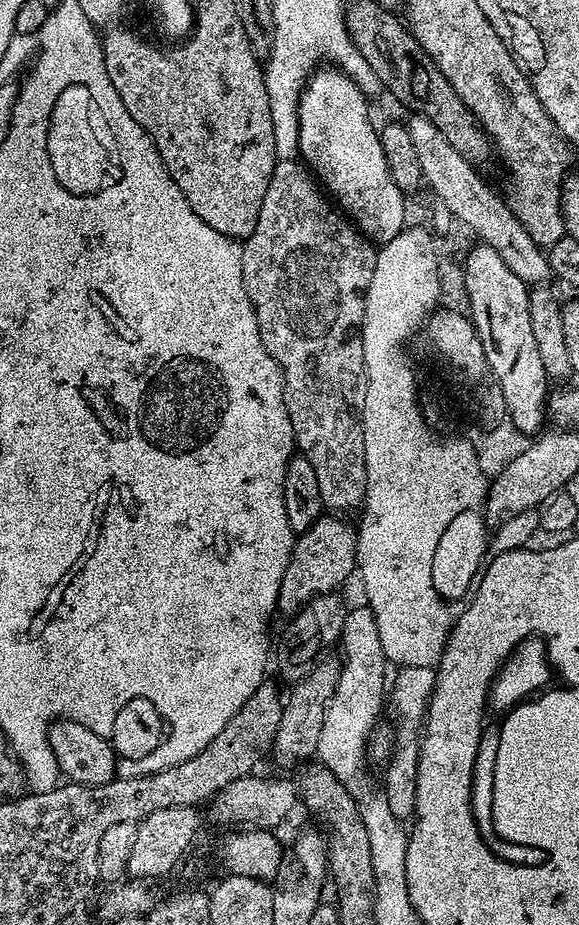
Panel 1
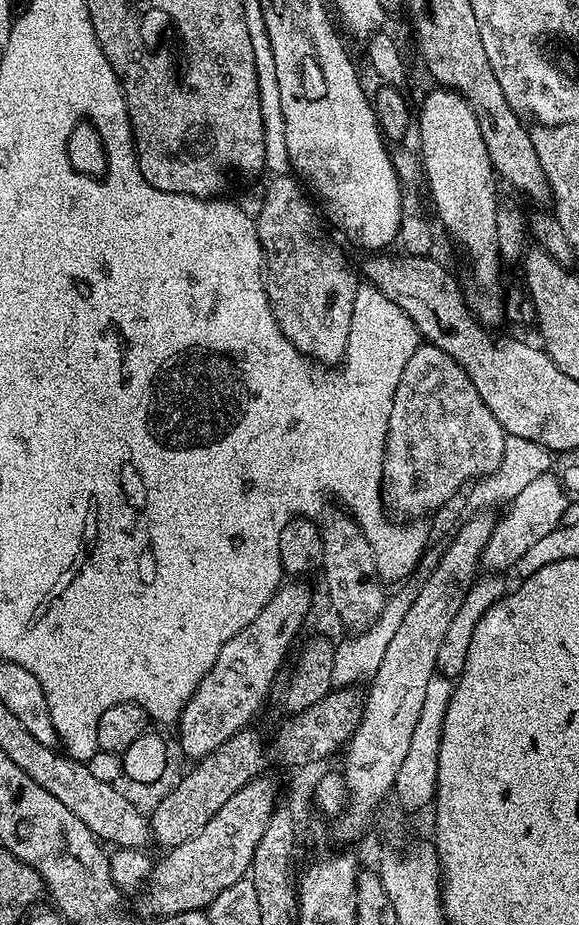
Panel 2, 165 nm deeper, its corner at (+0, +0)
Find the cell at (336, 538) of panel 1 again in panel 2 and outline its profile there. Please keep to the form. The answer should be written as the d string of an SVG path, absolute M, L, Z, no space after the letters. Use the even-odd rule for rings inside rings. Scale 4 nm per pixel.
M304 582L281 583L270 602L258 610L258 618L254 618L250 626L238 630L238 634L222 646L214 666L210 666L202 682L198 682L178 721L180 748L186 755L191 758L206 756L253 723L252 715L263 706L284 664L284 655L292 643L297 643L296 635L311 608L312 592Z

